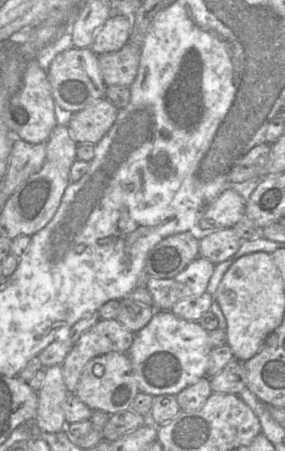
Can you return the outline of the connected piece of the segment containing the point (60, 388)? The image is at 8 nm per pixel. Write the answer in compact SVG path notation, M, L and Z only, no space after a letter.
M54 365L44 369L45 379L42 387L37 392L38 408L34 420L41 431L54 433L65 430L63 403L68 395L64 382L61 365Z

